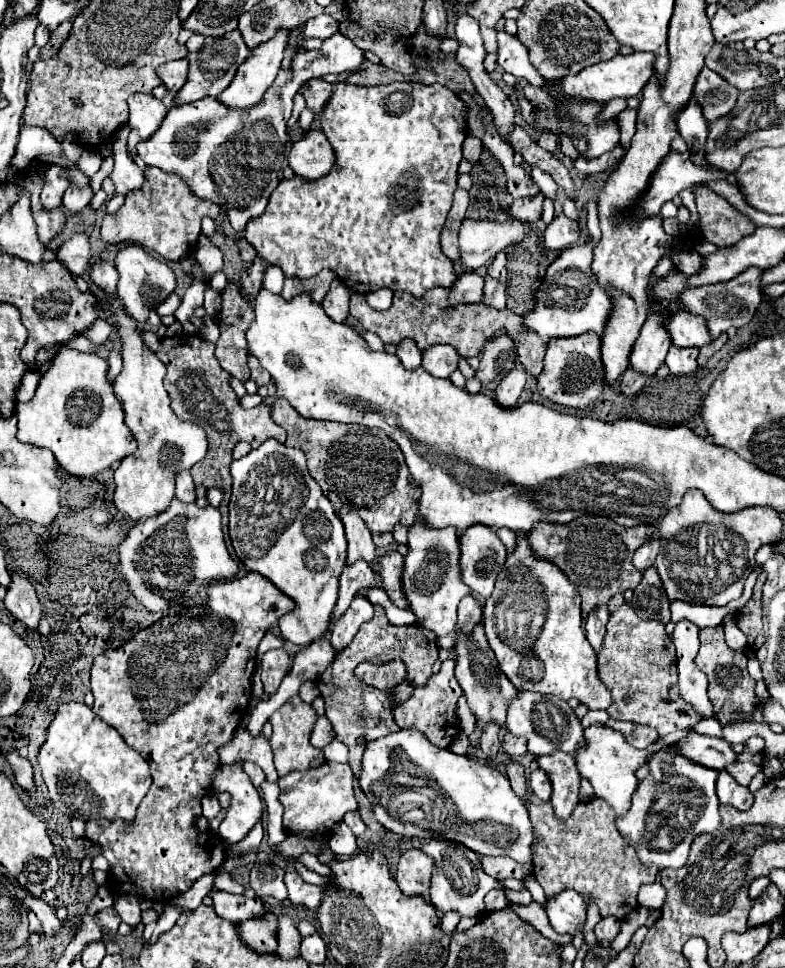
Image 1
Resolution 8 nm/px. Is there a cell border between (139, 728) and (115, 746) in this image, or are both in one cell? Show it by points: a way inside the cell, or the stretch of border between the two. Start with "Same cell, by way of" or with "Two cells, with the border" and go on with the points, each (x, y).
Two cells, with the border (149, 790), (153, 778), (148, 762), (131, 746), (126, 744), (126, 741), (115, 728), (106, 724), (102, 718), (94, 714), (92, 707)

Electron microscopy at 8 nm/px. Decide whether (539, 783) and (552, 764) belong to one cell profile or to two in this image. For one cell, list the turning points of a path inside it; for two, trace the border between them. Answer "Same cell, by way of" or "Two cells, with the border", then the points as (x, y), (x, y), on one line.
Two cells, with the border (539, 767), (544, 772), (546, 772), (551, 782), (553, 788), (551, 795), (551, 803)

